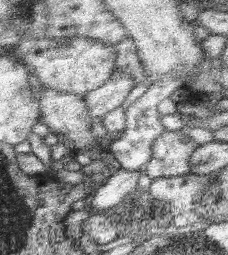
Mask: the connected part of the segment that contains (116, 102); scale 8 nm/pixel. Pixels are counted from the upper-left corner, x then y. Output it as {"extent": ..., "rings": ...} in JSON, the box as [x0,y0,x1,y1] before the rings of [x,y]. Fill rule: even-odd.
{"extent":[84,70,137,121],"rings":[[[116,70],[110,81],[84,97],[91,118],[94,121],[102,121],[110,112],[121,108],[136,85],[137,83],[129,76],[129,73]]]}

